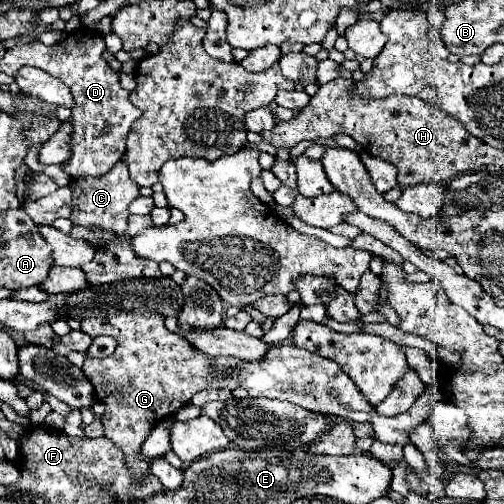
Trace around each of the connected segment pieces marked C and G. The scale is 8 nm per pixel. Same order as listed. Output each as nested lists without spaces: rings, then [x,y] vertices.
[[[120,160],[106,176],[102,178],[72,178],[70,180],[70,190],[72,190],[72,216],[70,222],[74,226],[100,226],[108,228],[114,232],[124,232],[126,230],[126,220],[130,216],[128,206],[132,200],[140,196],[138,186],[130,180],[126,162]]]
[[[120,310],[118,314],[114,314],[114,318],[84,318],[82,320],[82,332],[86,332],[88,336],[96,338],[96,336],[112,336],[118,346],[116,352],[108,358],[90,358],[86,356],[84,364],[82,364],[82,372],[86,374],[86,378],[90,380],[90,384],[94,386],[96,398],[98,402],[102,402],[106,406],[104,410],[104,430],[106,430],[106,438],[112,440],[122,452],[124,452],[124,462],[126,468],[130,470],[130,474],[134,476],[136,482],[142,482],[144,474],[150,474],[150,462],[152,458],[142,458],[140,448],[144,444],[144,440],[148,438],[152,426],[156,426],[154,422],[164,420],[166,416],[174,416],[174,412],[178,412],[182,406],[190,404],[192,396],[200,390],[208,390],[208,388],[226,388],[226,390],[236,390],[236,388],[244,388],[250,392],[250,396],[264,396],[270,400],[284,400],[284,402],[292,402],[296,406],[302,406],[306,410],[312,412],[330,412],[334,416],[346,418],[346,420],[354,420],[354,422],[368,422],[374,428],[374,436],[380,442],[388,442],[388,444],[400,444],[404,446],[406,442],[410,442],[410,432],[414,430],[414,426],[422,424],[432,410],[432,386],[426,386],[424,394],[414,402],[414,406],[400,416],[380,416],[370,402],[366,402],[366,398],[362,398],[362,392],[354,386],[354,382],[350,382],[350,378],[346,378],[346,374],[342,374],[342,370],[338,370],[336,362],[330,362],[328,358],[318,358],[318,354],[310,354],[302,348],[296,346],[272,346],[264,358],[254,360],[254,362],[238,362],[236,358],[214,358],[210,354],[202,354],[200,350],[192,348],[180,334],[170,332],[164,326],[164,318],[162,314],[158,314],[156,310]]]

